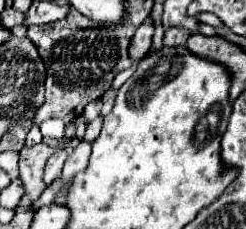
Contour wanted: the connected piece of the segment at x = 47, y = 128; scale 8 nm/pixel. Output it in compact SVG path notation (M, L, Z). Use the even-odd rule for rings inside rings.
M56 118L44 120L44 122L40 124L40 132L42 132L42 136L60 140L60 138L64 136L64 122L60 122L60 120L56 120Z

